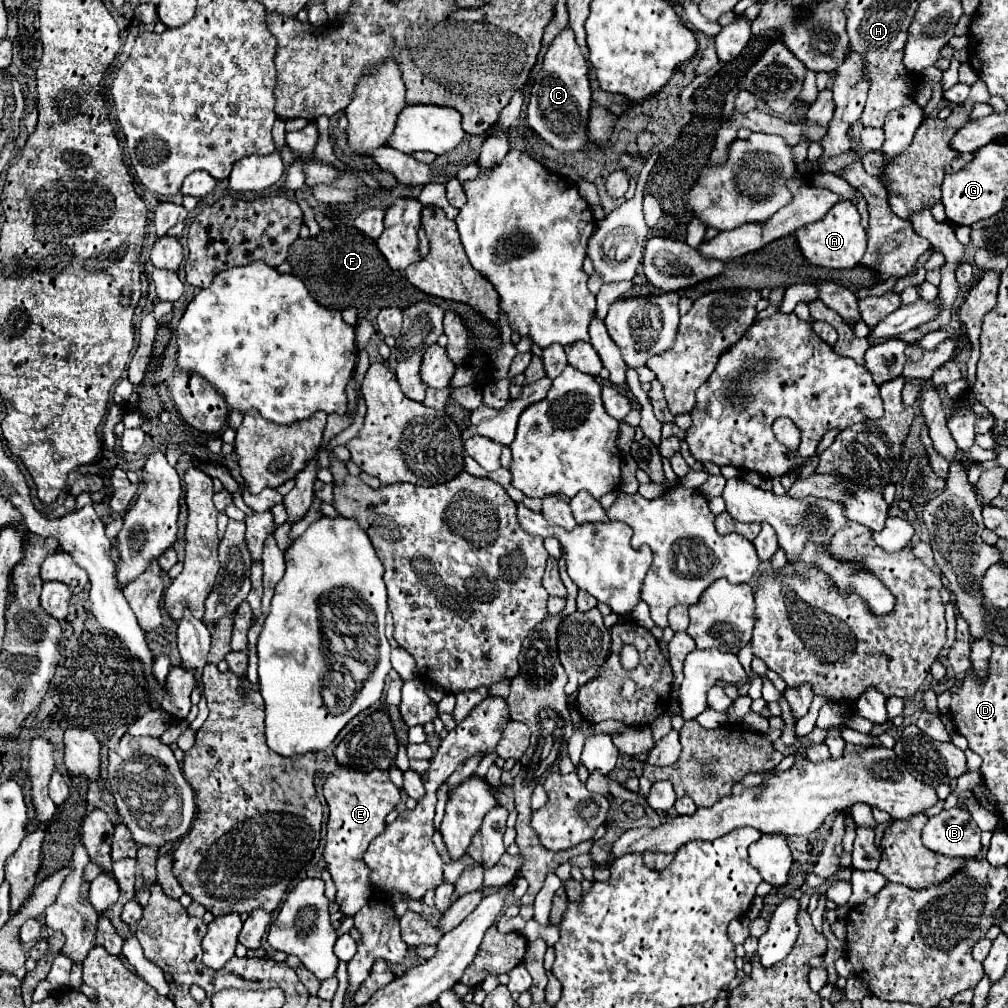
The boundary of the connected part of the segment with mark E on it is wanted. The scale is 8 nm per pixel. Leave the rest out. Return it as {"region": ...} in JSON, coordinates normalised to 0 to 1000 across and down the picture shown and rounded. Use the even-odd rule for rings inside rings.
{"region":[[[334,759],[320,775],[320,789],[326,799],[326,814],[322,828],[320,850],[324,862],[334,880],[334,896],[342,908],[352,908],[368,892],[368,862],[360,854],[360,846],[372,830],[376,830],[384,816],[382,811],[392,803],[398,793],[396,781],[386,773],[380,763],[368,763],[366,767],[348,763],[348,759]]]}

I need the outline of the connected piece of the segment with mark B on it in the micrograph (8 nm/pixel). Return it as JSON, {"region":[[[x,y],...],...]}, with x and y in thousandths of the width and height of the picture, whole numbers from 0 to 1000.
{"region":[[[951,801],[938,803],[916,820],[916,838],[939,850],[967,850],[973,842],[973,824],[963,807]]]}

